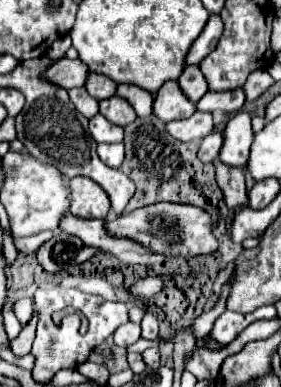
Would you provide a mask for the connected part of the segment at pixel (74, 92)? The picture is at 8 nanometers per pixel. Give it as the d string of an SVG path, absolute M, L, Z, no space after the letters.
M72 88L70 90L70 100L78 108L78 112L82 112L86 118L92 118L92 116L98 114L98 100L92 98L86 92L86 88Z

